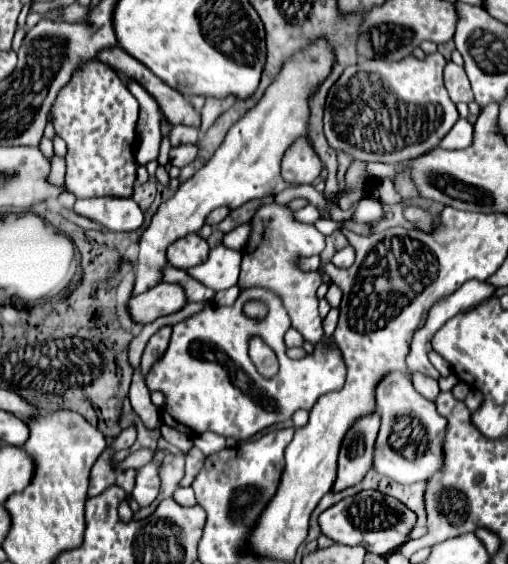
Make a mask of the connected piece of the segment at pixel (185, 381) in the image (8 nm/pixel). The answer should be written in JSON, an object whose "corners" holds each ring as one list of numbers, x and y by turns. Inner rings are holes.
{"corners":[[267,288,241,290,241,294,233,306,217,308,213,304,207,304,197,314,175,324,173,326,173,340,169,342,167,352,161,356,161,360,157,360,151,366,151,372,145,376,147,388,151,392,157,390,165,396,165,404,162,408,163,423,173,426,191,437,211,430,211,432,221,434,225,438,233,436,237,440,241,440,241,438,247,440,247,438,255,436,257,432,273,426,273,424,291,420,291,416,297,410,309,412,313,408,313,404,319,400,319,396,343,388,345,364,343,364,339,350,325,350,325,344,319,344,319,346,315,346,315,352,305,356,303,360,287,358,283,334,290,327,291,321,287,316,287,310,283,308,283,302,279,300,279,296,275,296,275,292,267,292],[247,300,263,300,269,306,269,316,263,322,249,320,243,314,243,304],[249,336,261,336,269,344,269,348,277,354,279,372,275,376,263,378,255,370,255,364,249,360]]}

